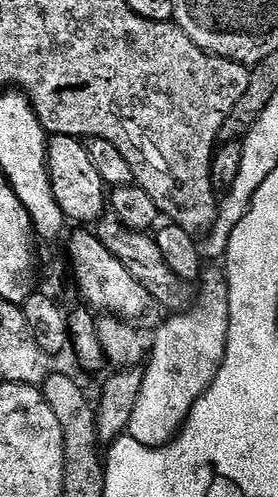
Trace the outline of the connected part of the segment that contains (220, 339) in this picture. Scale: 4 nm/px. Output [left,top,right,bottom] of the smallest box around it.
[128,272,230,448]

